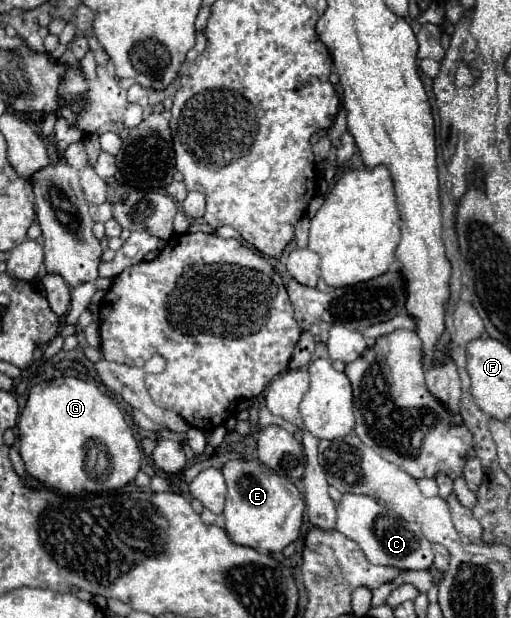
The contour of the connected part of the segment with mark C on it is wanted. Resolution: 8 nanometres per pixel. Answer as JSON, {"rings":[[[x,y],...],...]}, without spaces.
{"rings":[[[344,493],[338,503],[338,521],[336,529],[356,541],[360,549],[366,553],[370,563],[376,565],[394,565],[406,571],[414,569],[430,569],[434,561],[432,543],[424,537],[422,527],[418,523],[408,523],[400,519],[394,511],[388,511],[380,507],[372,497],[368,495],[356,495],[356,493]]]}

